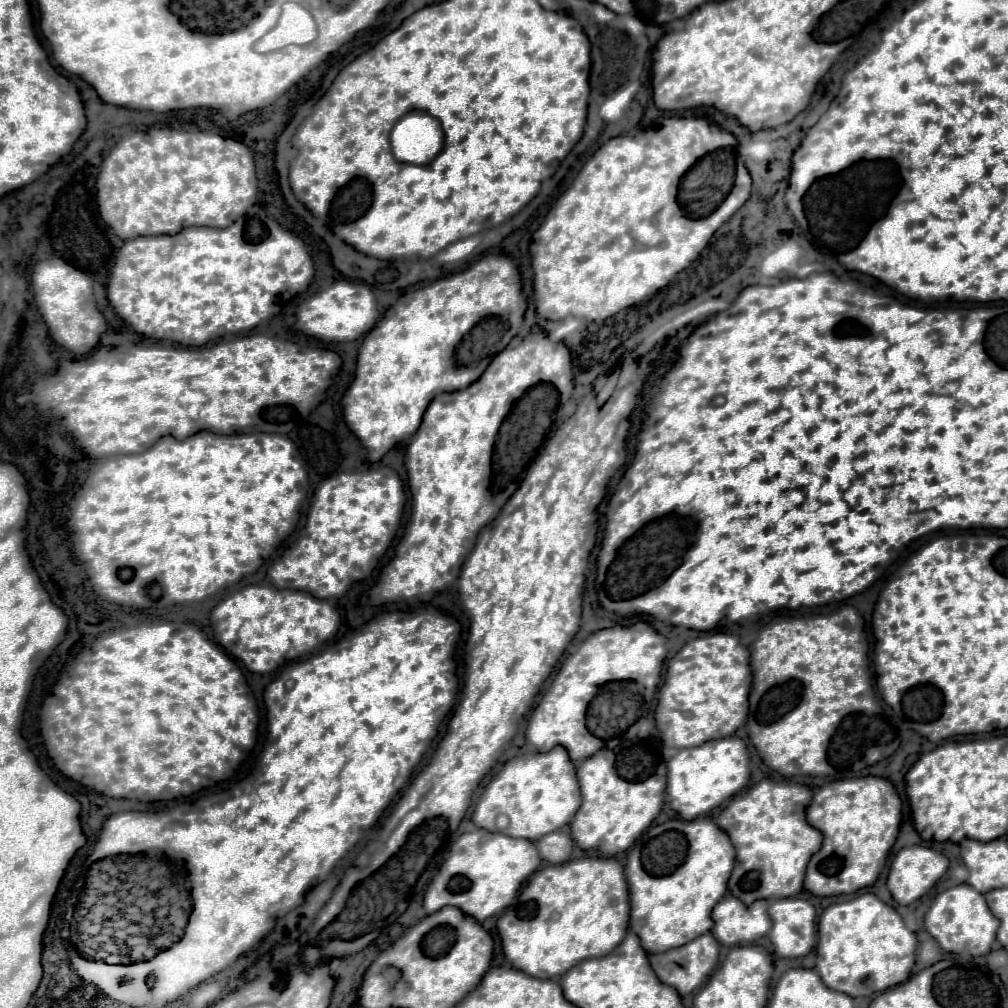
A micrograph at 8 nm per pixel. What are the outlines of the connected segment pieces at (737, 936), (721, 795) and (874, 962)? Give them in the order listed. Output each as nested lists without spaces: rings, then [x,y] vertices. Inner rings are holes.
[[[735,897],[721,899],[713,913],[713,937],[721,945],[741,945],[761,939],[771,929],[771,919],[767,915],[769,901],[759,899],[751,905],[739,903]]]
[[[725,737],[717,741],[707,741],[699,747],[681,749],[667,763],[667,789],[665,797],[673,811],[683,819],[691,821],[699,815],[709,813],[723,801],[733,797],[747,785],[749,779],[749,755],[747,745],[739,737]]]
[[[863,893],[851,901],[827,907],[817,927],[819,943],[815,971],[819,973],[823,983],[833,991],[841,991],[849,997],[869,997],[873,993],[880,993],[893,985],[899,985],[909,977],[911,967],[915,963],[915,935],[905,927],[899,913],[893,907],[879,901],[873,893]]]

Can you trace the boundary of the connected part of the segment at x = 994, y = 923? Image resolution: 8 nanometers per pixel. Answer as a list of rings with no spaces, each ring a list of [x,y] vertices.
[[[963,883],[939,893],[925,913],[925,929],[927,933],[941,945],[943,951],[955,955],[985,955],[991,951],[991,943],[995,941],[999,921],[991,915],[985,897],[975,891],[971,885]]]

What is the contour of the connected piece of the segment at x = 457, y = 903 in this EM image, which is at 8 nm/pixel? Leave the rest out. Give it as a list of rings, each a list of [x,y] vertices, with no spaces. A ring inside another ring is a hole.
[[[485,829],[463,833],[451,845],[451,853],[445,859],[445,865],[441,865],[429,883],[423,907],[427,913],[435,913],[445,905],[453,905],[481,923],[513,903],[521,883],[539,867],[539,863],[539,853],[527,839],[513,839],[503,833],[491,833]]]

